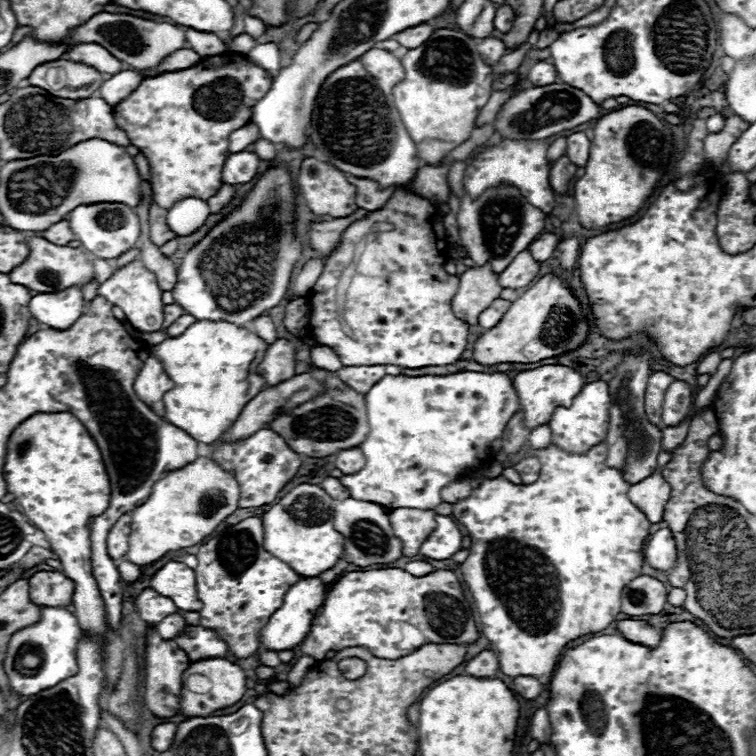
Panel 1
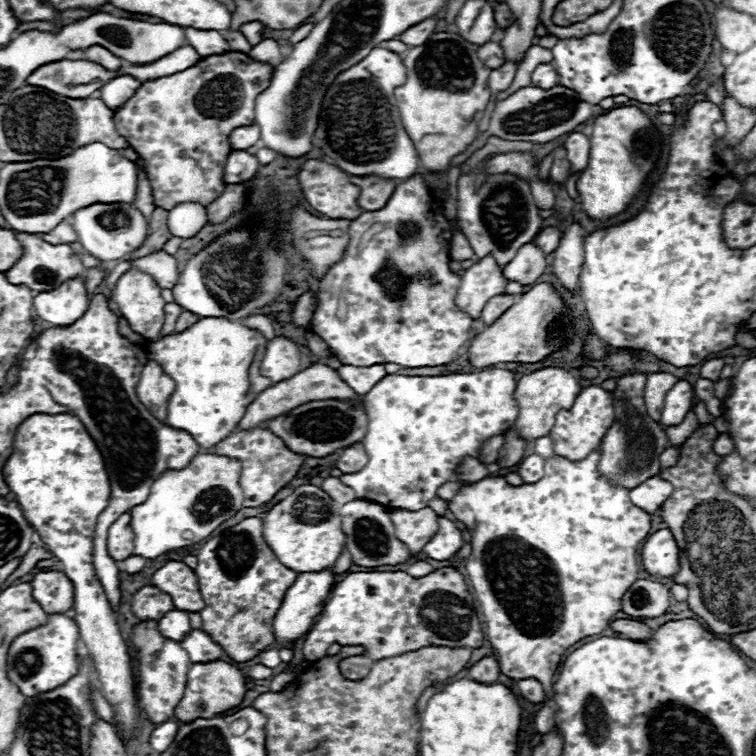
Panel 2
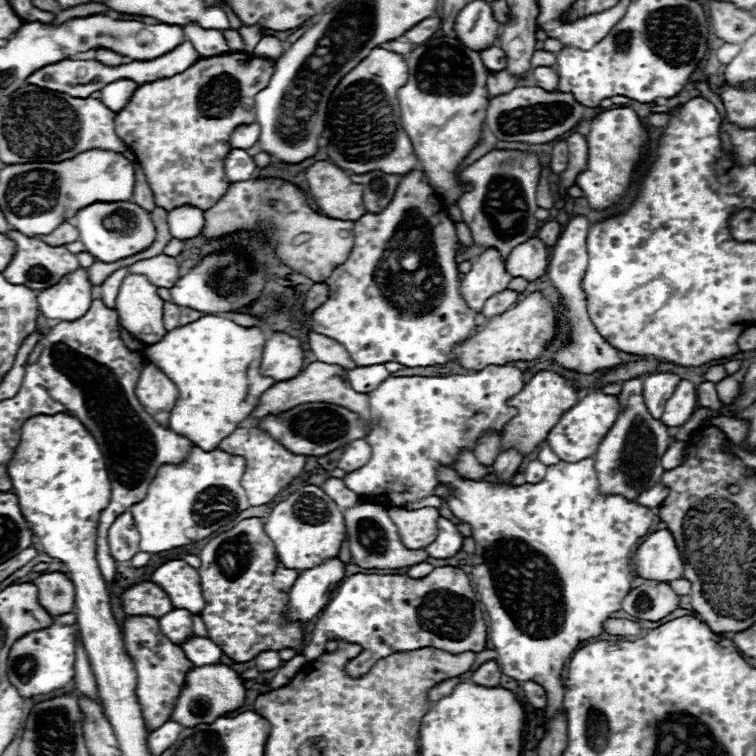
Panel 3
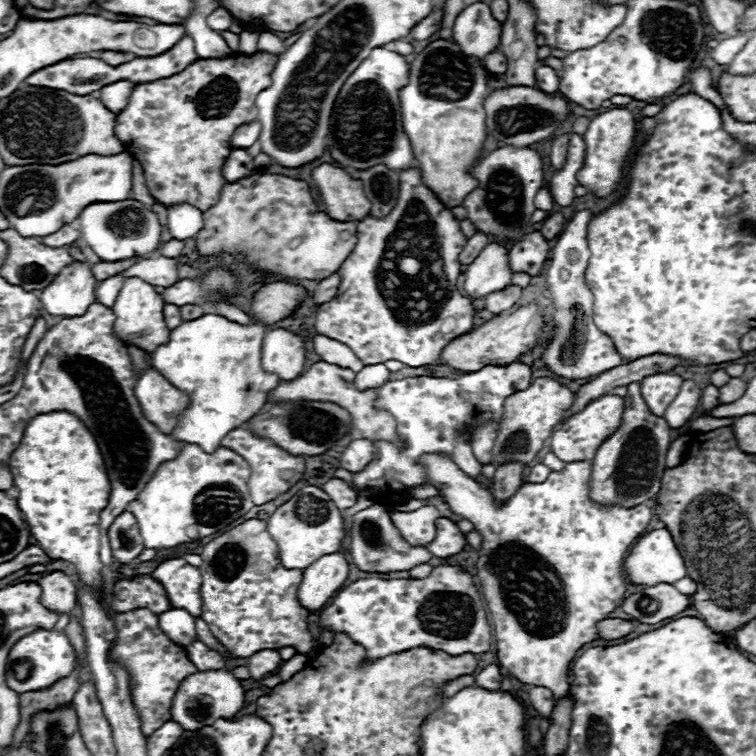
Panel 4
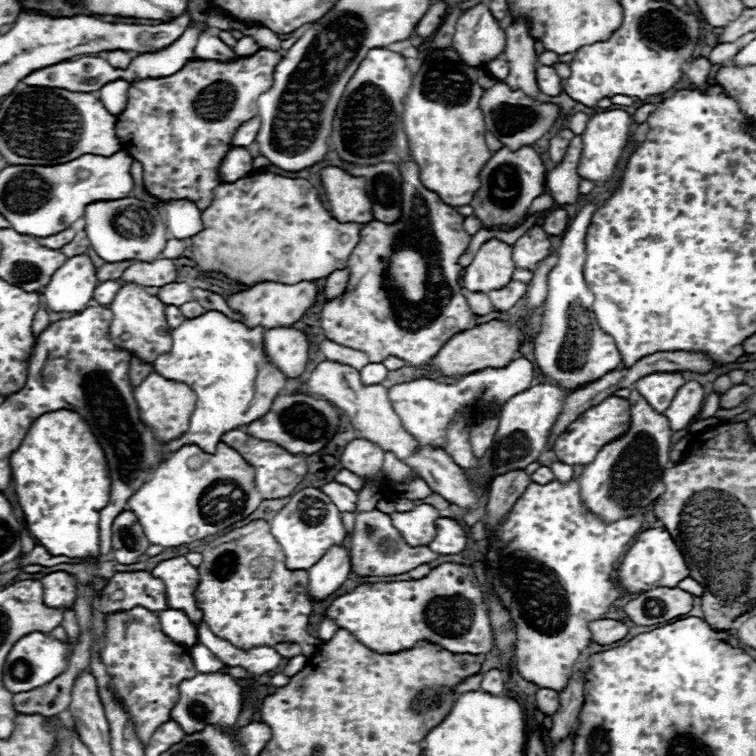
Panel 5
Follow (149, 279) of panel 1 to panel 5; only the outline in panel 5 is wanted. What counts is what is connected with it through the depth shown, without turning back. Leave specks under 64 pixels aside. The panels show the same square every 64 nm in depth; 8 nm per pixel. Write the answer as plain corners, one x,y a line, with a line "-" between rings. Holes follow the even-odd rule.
126,282
108,308
114,314
114,320
110,326
110,336
112,336
112,342
116,342
116,346
138,354
144,362
150,362
150,364
156,360
158,354
170,350
172,328
166,324
164,304
156,296
148,294
142,284

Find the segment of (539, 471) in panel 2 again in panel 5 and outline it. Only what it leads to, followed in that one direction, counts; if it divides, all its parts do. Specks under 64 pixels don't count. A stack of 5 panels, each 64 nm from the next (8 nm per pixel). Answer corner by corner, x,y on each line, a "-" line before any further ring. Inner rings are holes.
540,466
534,474
530,474
530,480
532,482
538,482
538,484
546,484
546,482
550,482
554,478
554,474
552,474
552,470
548,468
548,466

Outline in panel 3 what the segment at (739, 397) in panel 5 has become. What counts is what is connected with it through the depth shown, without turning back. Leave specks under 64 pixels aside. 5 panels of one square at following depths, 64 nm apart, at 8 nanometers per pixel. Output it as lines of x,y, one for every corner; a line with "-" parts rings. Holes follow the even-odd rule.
728,376
728,378
724,378
722,382
716,384
716,392
718,392
720,400
724,404
728,404
728,402
734,402
736,400
736,396
740,392
740,384
732,376

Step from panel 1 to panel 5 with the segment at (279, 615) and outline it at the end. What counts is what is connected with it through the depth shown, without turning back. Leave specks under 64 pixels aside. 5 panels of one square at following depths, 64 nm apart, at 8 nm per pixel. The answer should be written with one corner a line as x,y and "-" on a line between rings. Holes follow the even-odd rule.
334,546
316,562
312,568
308,568
308,586
306,592
312,602
322,602
332,592
336,592
350,574
350,556
344,550
344,546

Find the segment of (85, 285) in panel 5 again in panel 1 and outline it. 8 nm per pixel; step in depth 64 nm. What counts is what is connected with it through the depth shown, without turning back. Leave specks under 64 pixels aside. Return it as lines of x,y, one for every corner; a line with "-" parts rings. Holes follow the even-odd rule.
72,286
54,294
36,294
28,302
28,310
36,322
54,330
66,330
84,314
86,304
80,288

